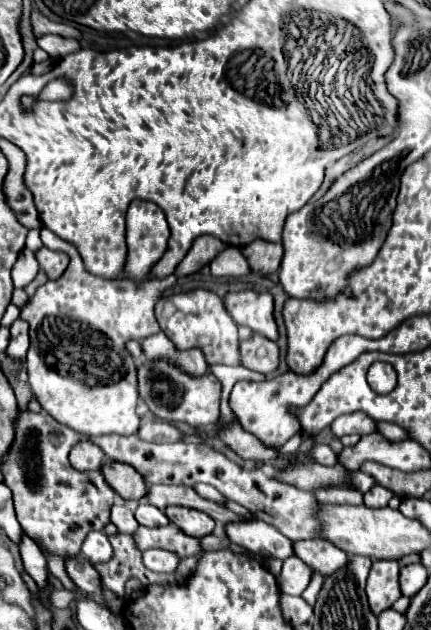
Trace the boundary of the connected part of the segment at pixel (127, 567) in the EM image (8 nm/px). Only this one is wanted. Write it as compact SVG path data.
M118 533L114 537L110 537L110 543L114 547L114 555L110 561L106 563L98 563L96 569L104 579L104 585L108 585L108 589L116 595L116 597L124 597L126 593L126 581L130 577L136 577L142 581L142 585L148 583L176 583L178 581L178 573L170 573L170 575L160 575L160 573L152 573L148 569L144 569L142 565L142 555L140 549L136 549L136 541L124 533Z

